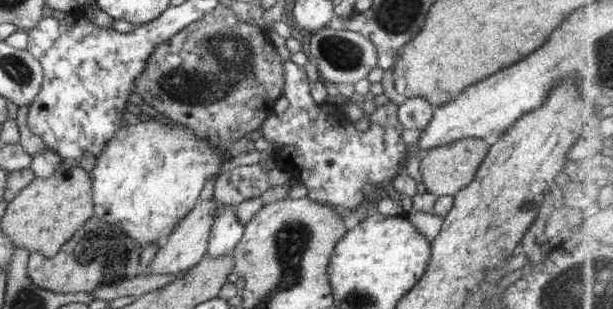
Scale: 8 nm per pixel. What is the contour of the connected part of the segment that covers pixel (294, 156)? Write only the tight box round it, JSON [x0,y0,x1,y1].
[260,60,408,210]

